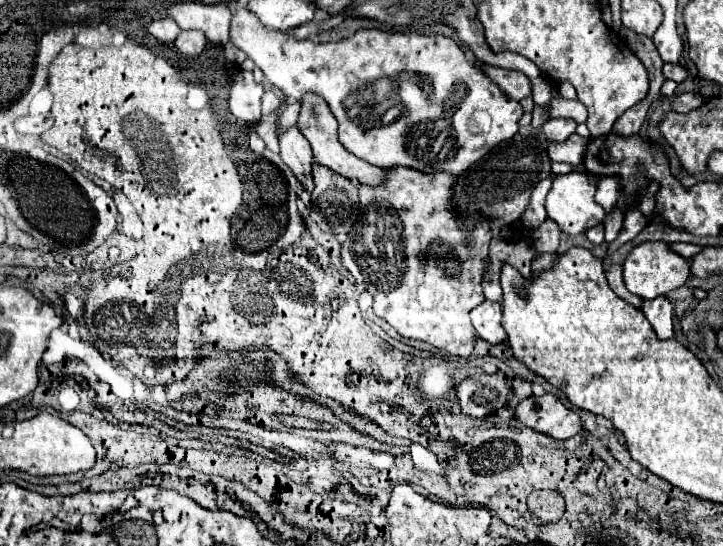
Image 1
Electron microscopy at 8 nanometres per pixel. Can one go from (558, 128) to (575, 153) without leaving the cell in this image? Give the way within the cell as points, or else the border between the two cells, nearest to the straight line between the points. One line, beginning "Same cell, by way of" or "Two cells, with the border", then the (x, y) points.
Two cells, with the border (546, 141), (565, 141), (567, 137), (570, 137), (573, 133), (576, 132)

